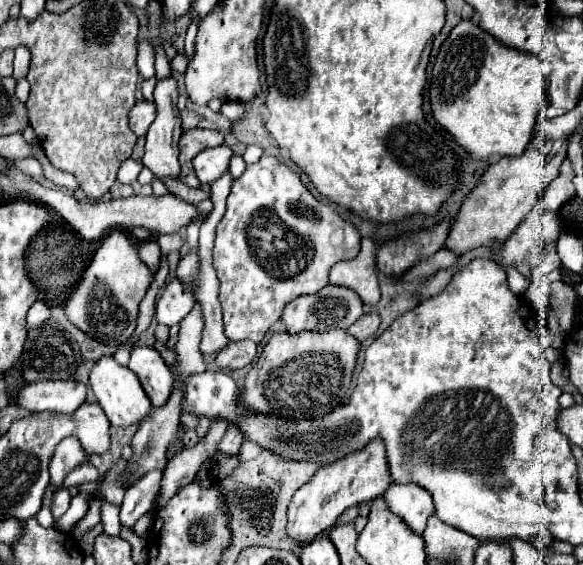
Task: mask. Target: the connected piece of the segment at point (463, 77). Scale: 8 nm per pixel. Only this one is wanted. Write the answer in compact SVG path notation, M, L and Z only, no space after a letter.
M464 19L450 31L432 67L432 115L476 159L486 159L492 155L520 155L532 137L538 113L546 105L550 69L552 65L548 61L542 61L538 55L506 47L488 31L484 33L484 29L476 21Z

